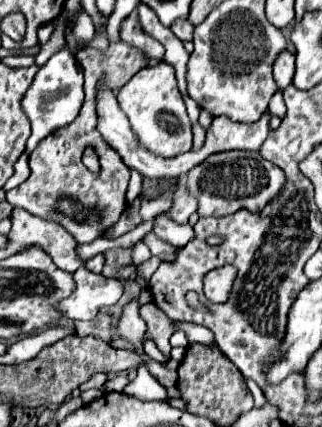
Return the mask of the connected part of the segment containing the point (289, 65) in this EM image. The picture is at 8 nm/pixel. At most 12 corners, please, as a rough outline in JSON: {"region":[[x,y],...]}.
{"region":[[295,48],[283,50],[273,64],[279,90],[293,82]]}

